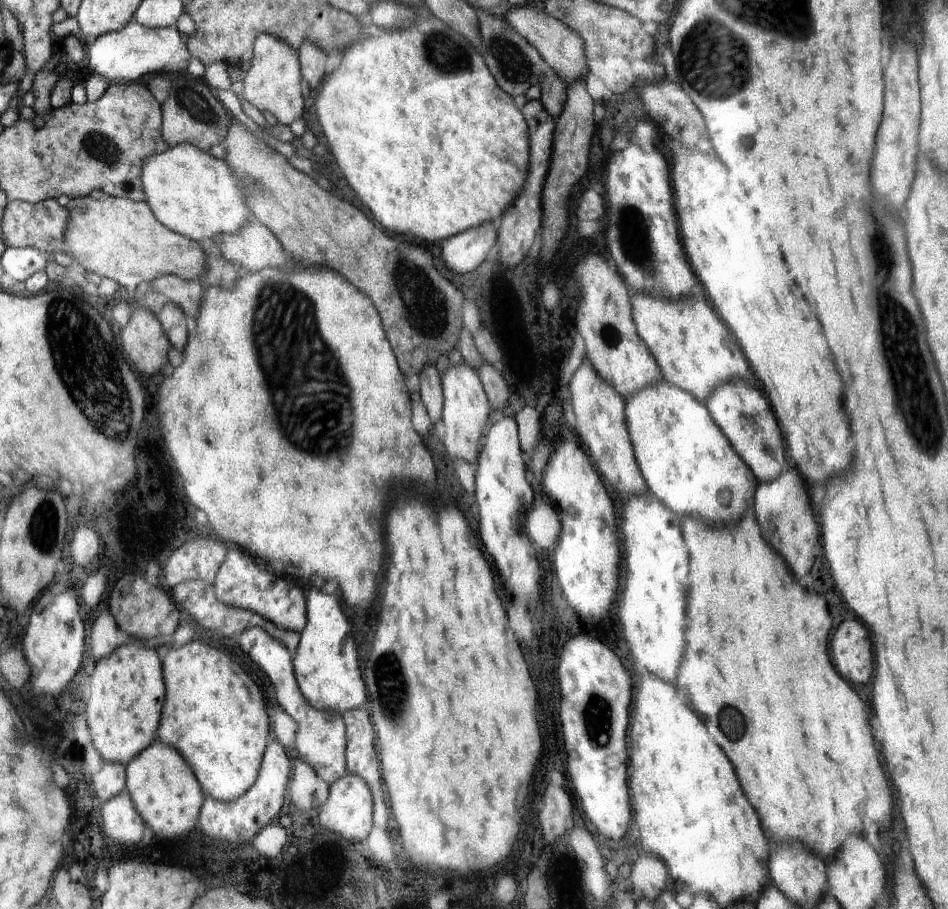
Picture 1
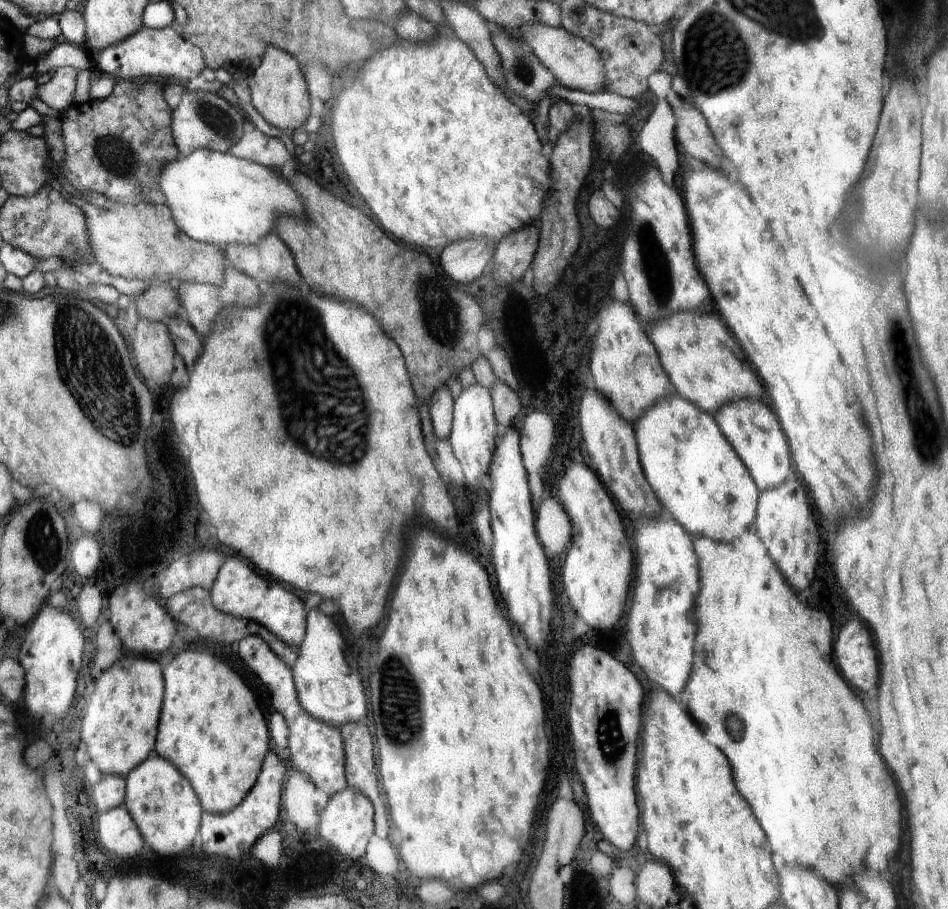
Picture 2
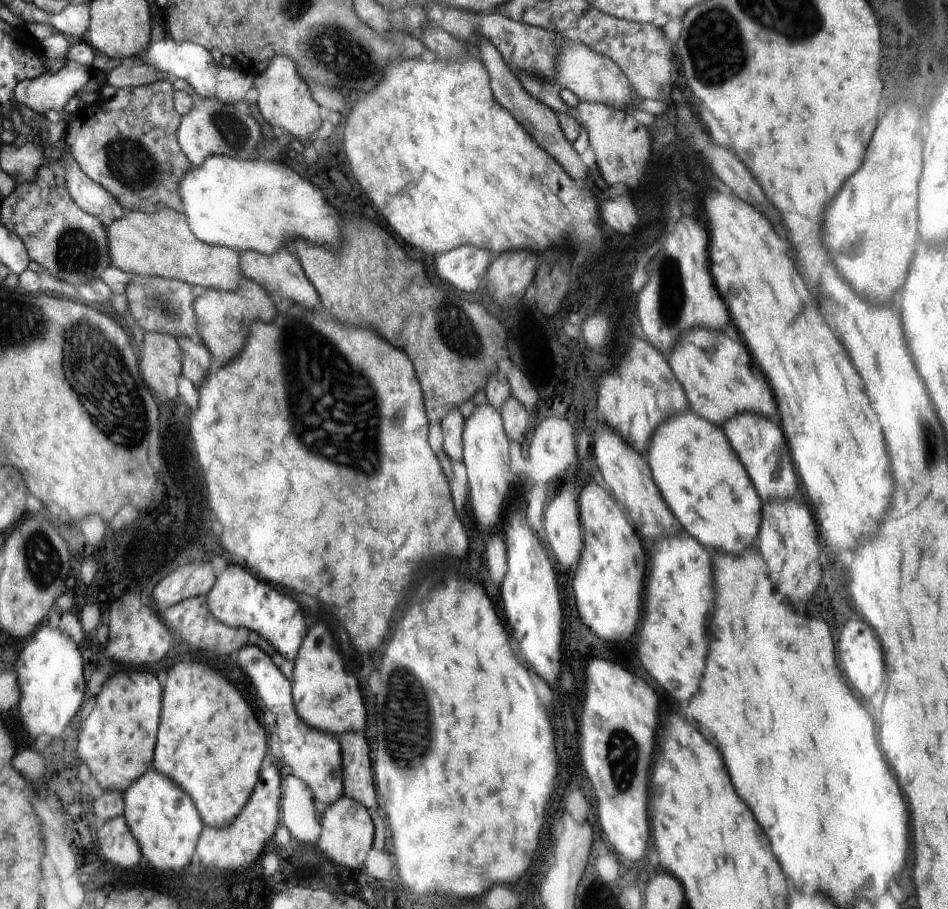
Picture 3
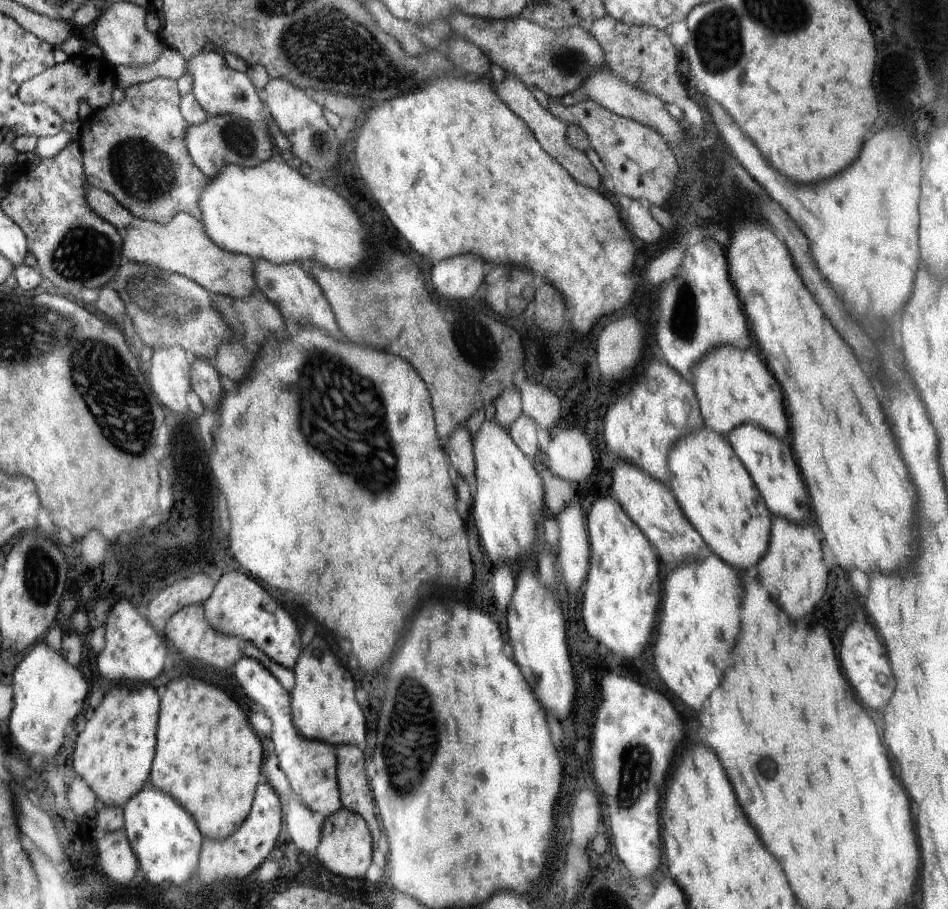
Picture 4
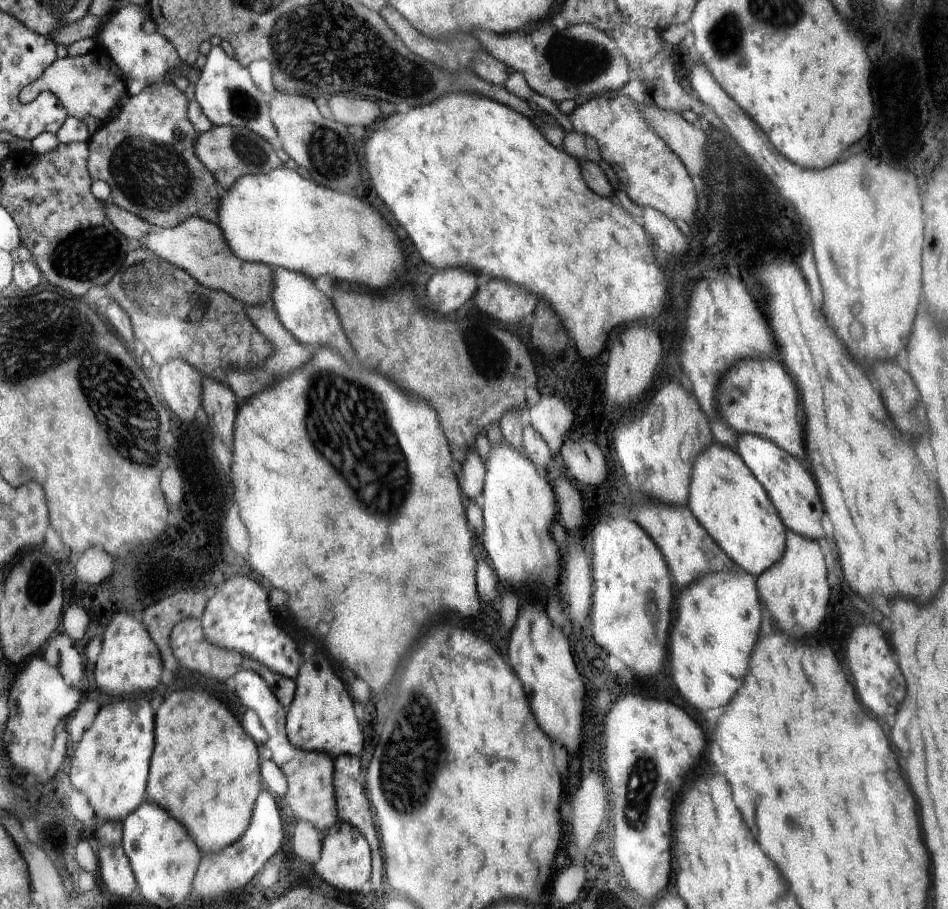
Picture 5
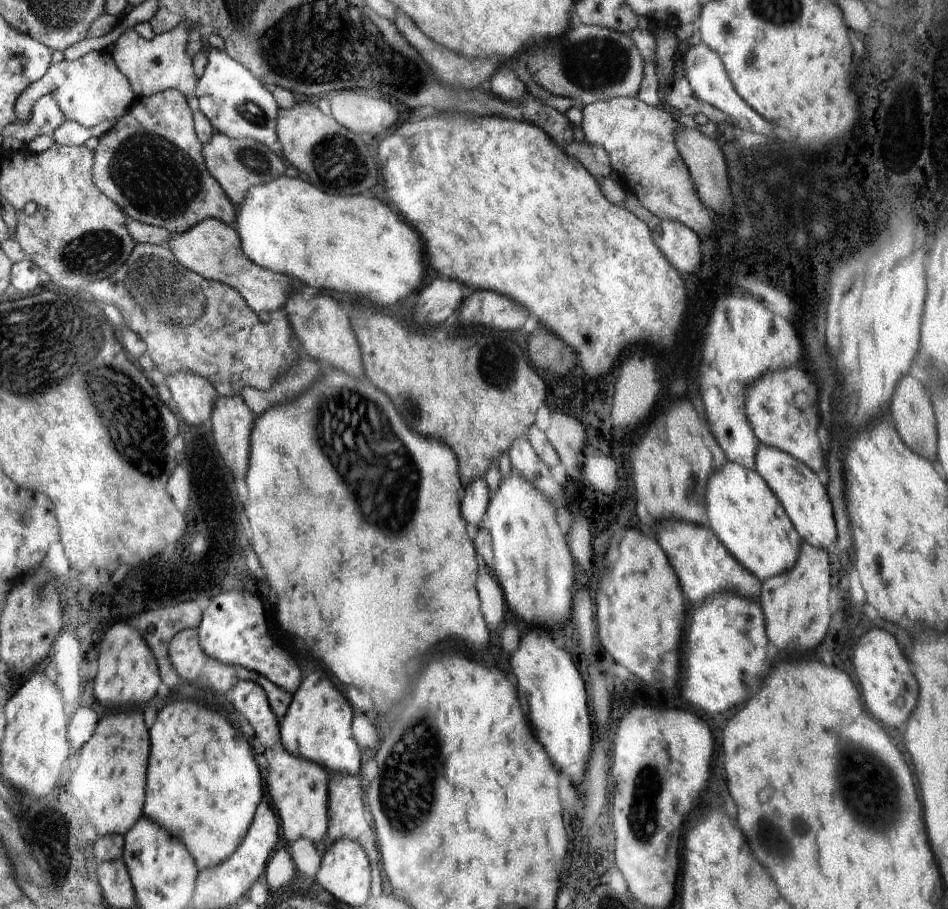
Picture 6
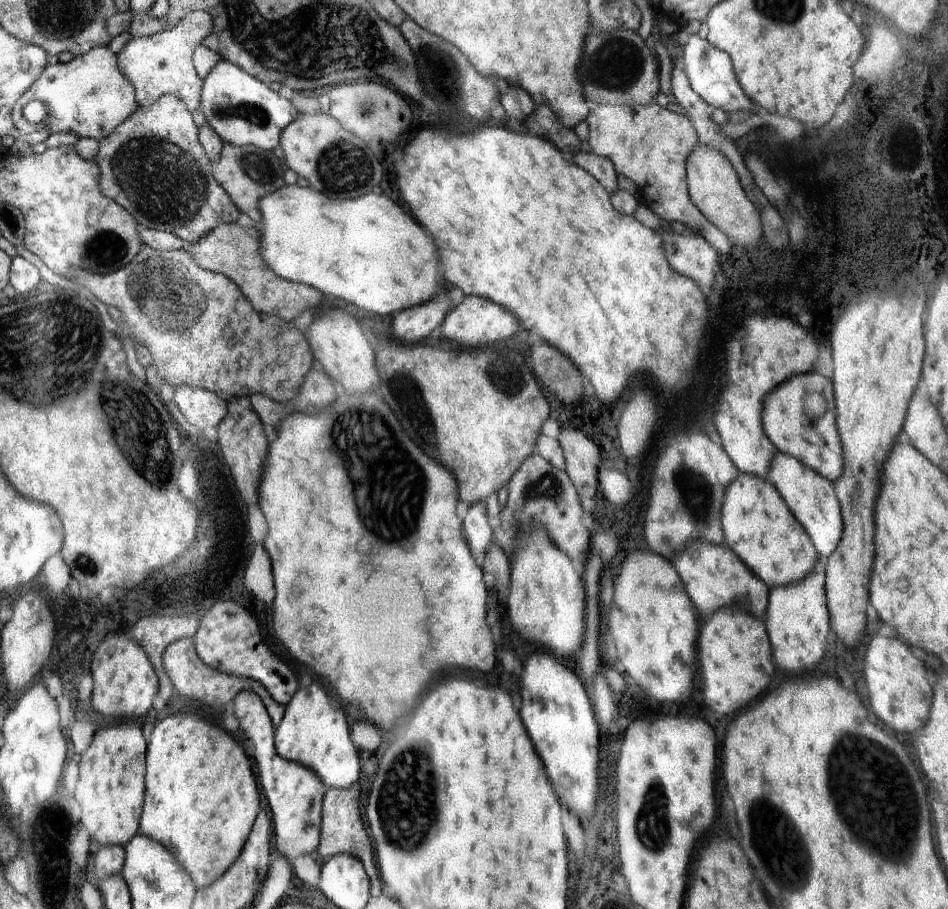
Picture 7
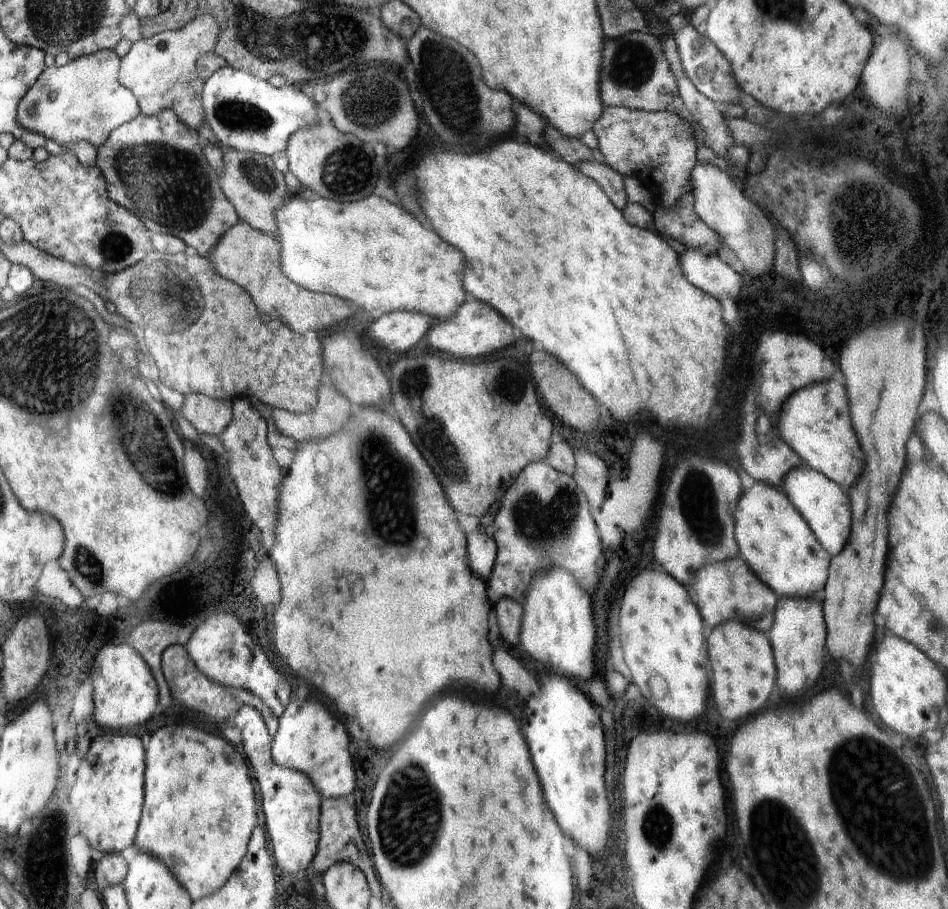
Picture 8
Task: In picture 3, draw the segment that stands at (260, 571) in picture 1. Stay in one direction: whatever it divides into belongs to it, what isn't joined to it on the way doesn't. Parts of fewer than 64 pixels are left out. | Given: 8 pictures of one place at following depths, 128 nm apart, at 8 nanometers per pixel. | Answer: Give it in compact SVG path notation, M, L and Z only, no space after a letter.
M230 563L206 596L207 606L216 621L232 628L246 628L257 632L272 648L276 648L280 656L296 660L302 638L308 630L304 624L304 614L296 600L288 598L273 587L244 566Z

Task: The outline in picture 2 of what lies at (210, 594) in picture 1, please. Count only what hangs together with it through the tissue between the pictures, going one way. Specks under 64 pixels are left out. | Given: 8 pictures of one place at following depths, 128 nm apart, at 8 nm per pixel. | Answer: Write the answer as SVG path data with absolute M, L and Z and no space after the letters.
M200 587L189 588L184 592L176 593L165 600L164 603L172 618L178 618L184 625L195 630L200 638L212 640L222 646L228 646L236 641L240 642L246 636L260 636L268 644L268 648L271 648L272 652L279 656L280 660L284 661L284 664L288 665L288 668L292 668L298 658L299 646L290 646L290 644L284 642L278 636L274 636L272 632L268 632L262 624L258 624L254 620L248 621L218 612L210 602L209 591Z

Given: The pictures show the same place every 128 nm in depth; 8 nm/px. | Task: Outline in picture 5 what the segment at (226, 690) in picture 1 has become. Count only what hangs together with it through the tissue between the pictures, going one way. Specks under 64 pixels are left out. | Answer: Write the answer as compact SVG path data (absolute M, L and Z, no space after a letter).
M200 690L174 692L156 714L156 756L152 756L152 780L148 780L148 802L160 804L192 836L200 854L214 854L233 845L244 834L252 818L254 800L260 794L260 754L234 714Z

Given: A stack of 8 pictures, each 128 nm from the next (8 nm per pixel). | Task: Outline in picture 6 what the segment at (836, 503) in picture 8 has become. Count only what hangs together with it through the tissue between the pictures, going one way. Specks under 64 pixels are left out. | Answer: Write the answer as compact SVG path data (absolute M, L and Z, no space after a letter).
M764 443L758 444L756 448L754 466L768 488L774 492L775 498L780 500L784 512L790 518L796 532L802 536L802 540L810 542L814 548L824 548L824 550L828 544L837 540L836 524L834 524L832 506L828 500L826 488L822 486L822 482L816 478L816 474L810 468L806 468L804 464L800 464L796 458L786 452Z

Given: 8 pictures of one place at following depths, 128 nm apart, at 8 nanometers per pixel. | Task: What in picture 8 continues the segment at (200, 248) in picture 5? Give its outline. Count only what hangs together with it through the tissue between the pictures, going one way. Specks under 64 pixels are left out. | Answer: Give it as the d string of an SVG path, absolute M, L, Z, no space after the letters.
M240 220L228 228L208 254L212 269L223 278L240 286L254 302L259 313L280 320L300 335L308 330L322 332L323 328L350 320L352 310L342 298L328 293L316 293L297 286L283 273L279 264L280 244L276 237L267 236Z

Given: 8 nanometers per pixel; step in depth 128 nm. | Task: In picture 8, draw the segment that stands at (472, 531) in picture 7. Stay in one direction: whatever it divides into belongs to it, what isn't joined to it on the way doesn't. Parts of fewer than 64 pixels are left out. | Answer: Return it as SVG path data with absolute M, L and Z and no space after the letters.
M482 530L468 534L468 564L470 568L482 576L484 580L490 579L495 559L498 553L494 538Z

